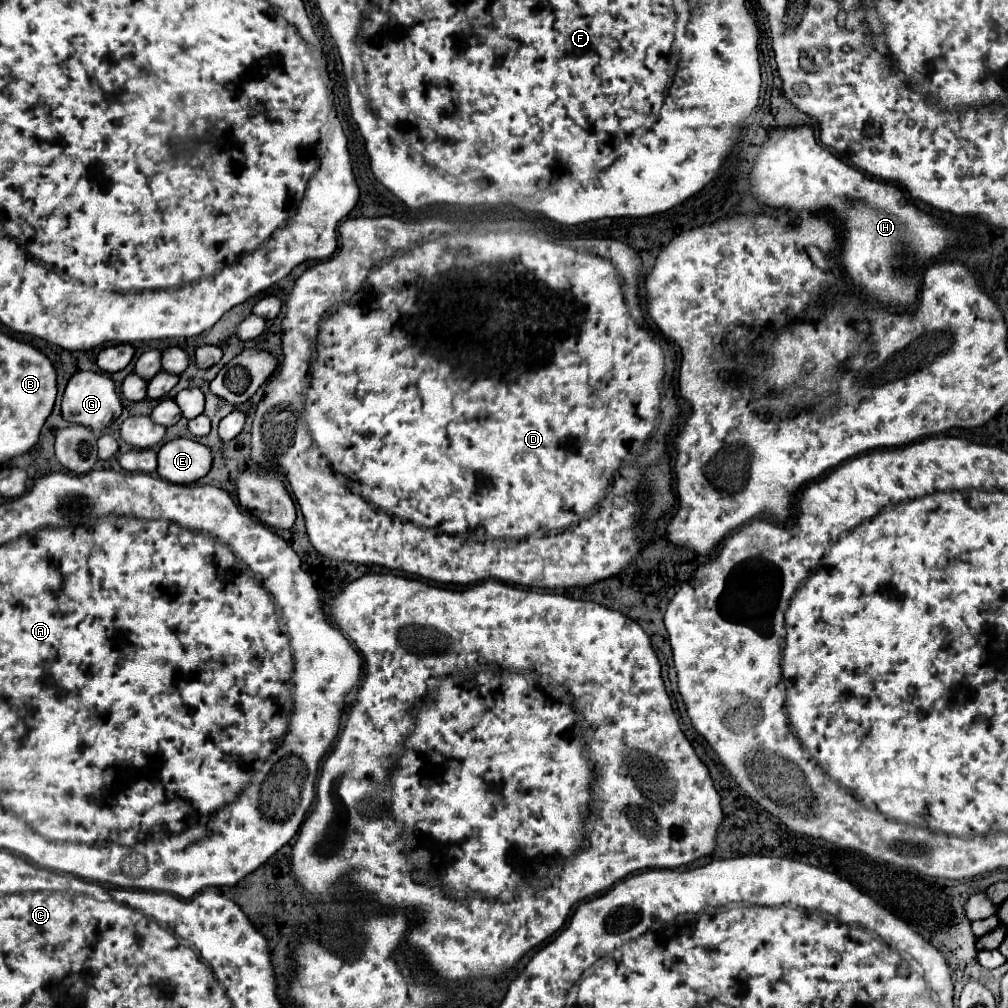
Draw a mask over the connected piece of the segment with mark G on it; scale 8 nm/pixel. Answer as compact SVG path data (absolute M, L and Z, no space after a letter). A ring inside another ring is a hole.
M76 372L62 396L62 418L72 424L86 426L90 430L104 430L112 420L116 420L122 412L120 398L116 394L114 382L102 372Z

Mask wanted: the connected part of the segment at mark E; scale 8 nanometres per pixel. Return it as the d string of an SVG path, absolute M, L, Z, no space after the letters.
M176 438L158 450L158 474L174 484L192 484L212 466L212 452L194 440Z

